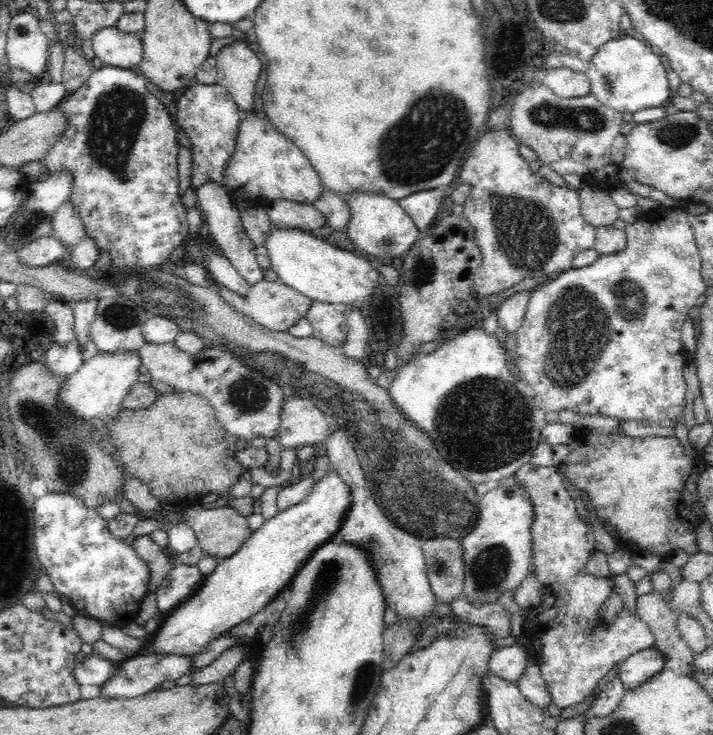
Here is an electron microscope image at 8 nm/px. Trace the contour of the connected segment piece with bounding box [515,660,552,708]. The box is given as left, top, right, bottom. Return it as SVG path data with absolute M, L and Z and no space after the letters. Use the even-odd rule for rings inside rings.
M536 660L526 664L522 676L515 682L520 689L522 696L527 699L530 704L545 708L552 705L550 691L546 686L546 681L540 674L539 665Z

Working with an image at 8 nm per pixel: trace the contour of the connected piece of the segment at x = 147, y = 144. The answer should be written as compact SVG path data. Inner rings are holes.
M104 66L100 70L94 69L84 86L80 86L78 90L75 90L71 95L59 102L59 108L65 114L66 128L60 134L58 142L54 143L40 160L45 166L46 174L56 174L56 172L62 172L62 170L72 171L73 181L68 198L74 208L79 210L78 214L82 219L85 234L95 240L99 254L102 254L102 252L110 254L110 271L112 271L112 274L128 274L128 272L140 274L140 271L158 269L169 259L174 248L189 236L188 221L186 221L187 209L182 205L178 193L178 147L180 144L176 139L176 135L180 131L179 126L175 126L170 113L167 112L167 107L160 103L146 86L148 86L146 79L137 71L133 72L116 66Z

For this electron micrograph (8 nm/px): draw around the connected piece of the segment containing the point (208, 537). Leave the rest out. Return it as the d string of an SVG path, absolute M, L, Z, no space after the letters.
M198 504L178 514L193 529L199 548L214 558L232 556L252 535L247 518L230 506L211 509Z

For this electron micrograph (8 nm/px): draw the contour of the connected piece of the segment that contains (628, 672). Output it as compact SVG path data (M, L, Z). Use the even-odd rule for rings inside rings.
M655 646L628 656L619 667L619 677L626 690L632 690L665 668L666 656Z

